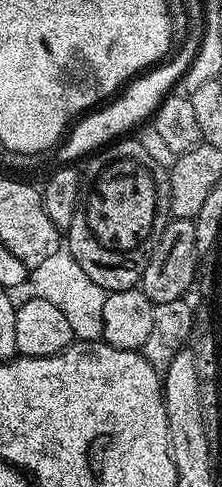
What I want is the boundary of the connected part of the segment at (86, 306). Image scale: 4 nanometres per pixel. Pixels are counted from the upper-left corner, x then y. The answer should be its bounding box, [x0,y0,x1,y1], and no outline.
[21,247,106,341]

